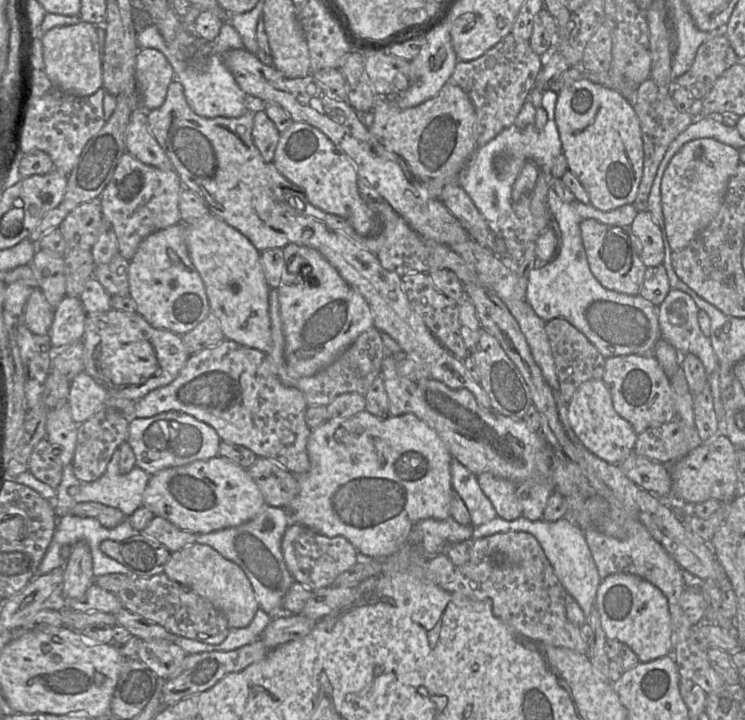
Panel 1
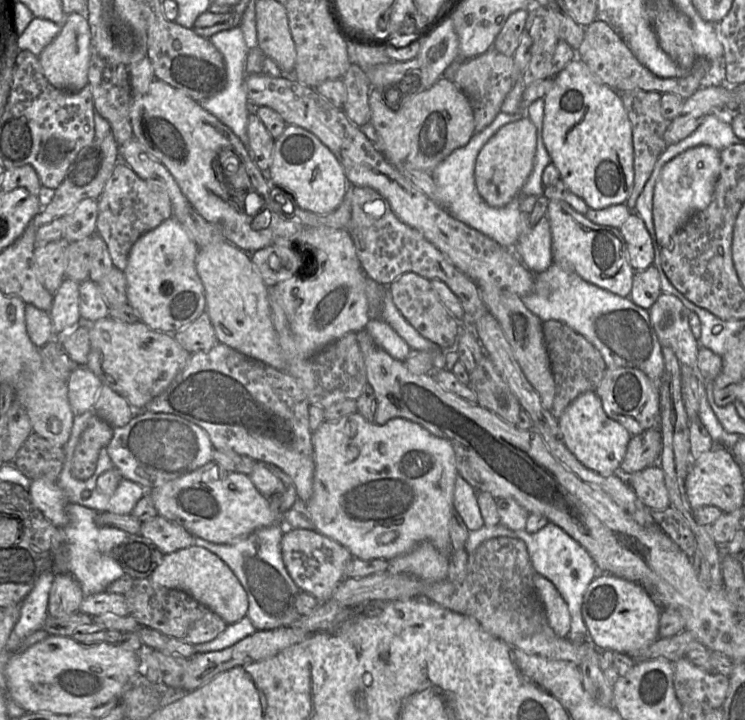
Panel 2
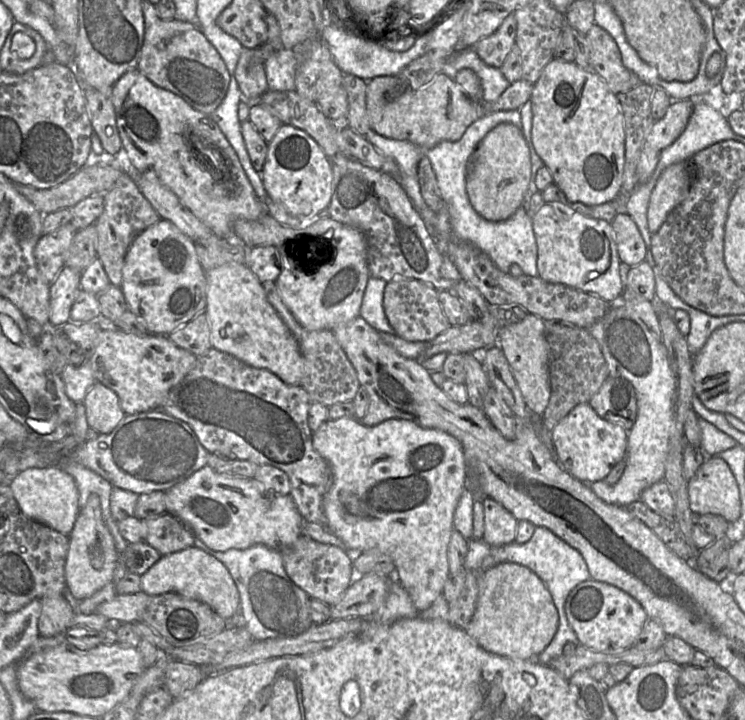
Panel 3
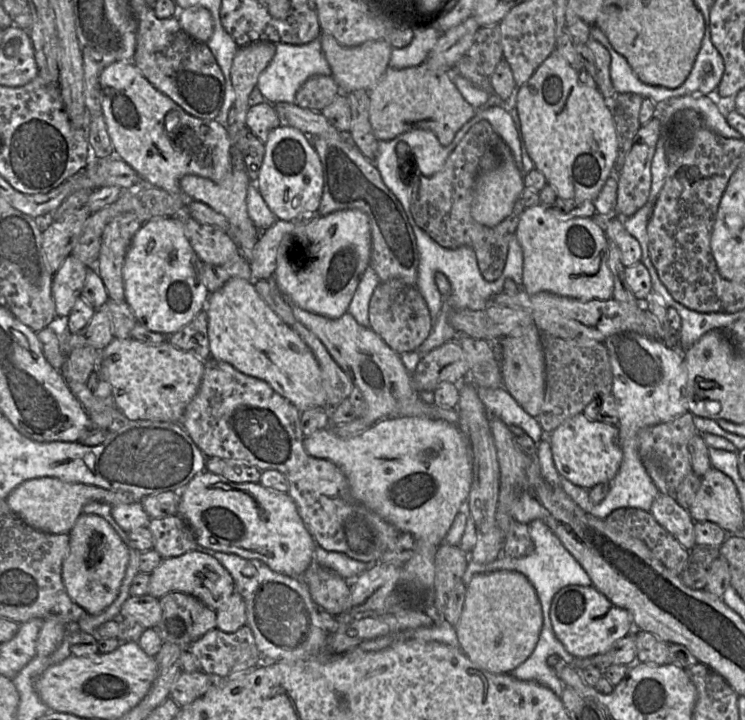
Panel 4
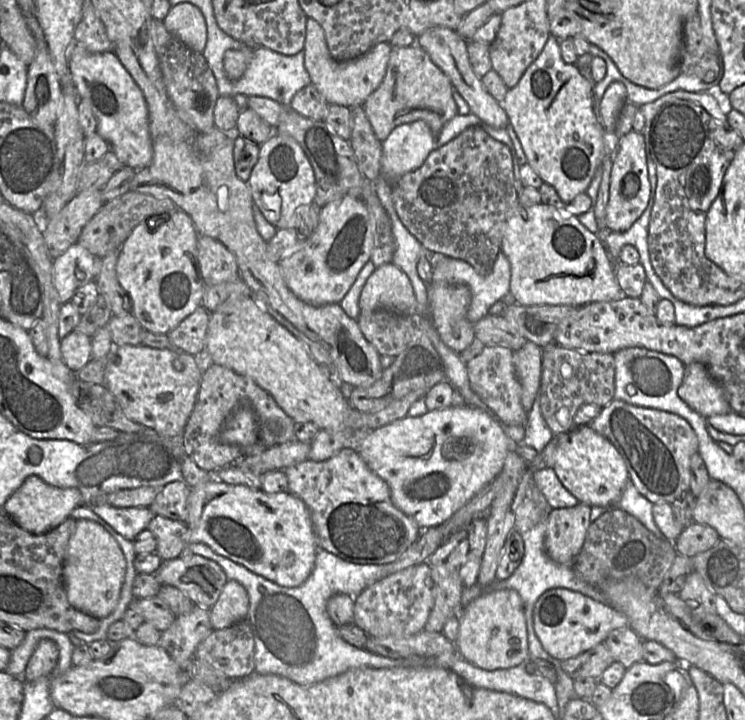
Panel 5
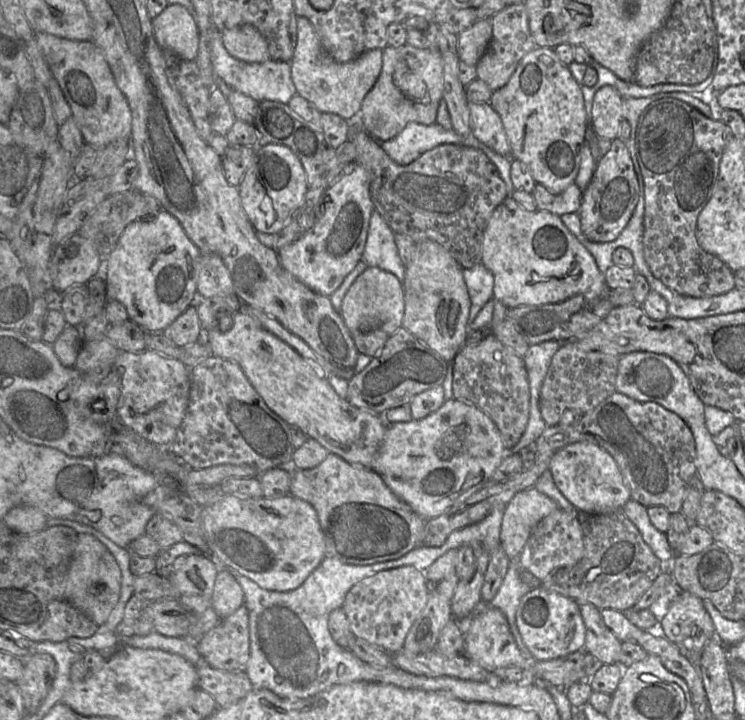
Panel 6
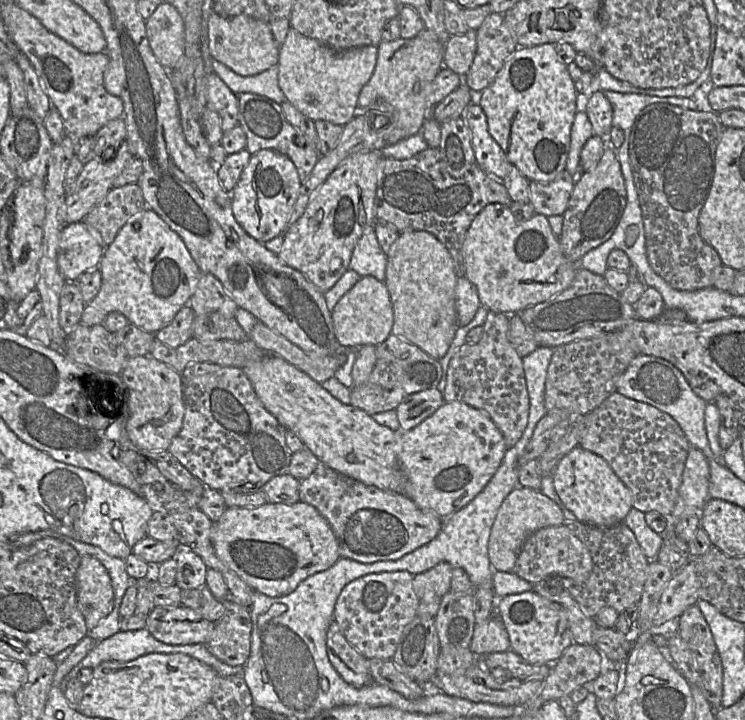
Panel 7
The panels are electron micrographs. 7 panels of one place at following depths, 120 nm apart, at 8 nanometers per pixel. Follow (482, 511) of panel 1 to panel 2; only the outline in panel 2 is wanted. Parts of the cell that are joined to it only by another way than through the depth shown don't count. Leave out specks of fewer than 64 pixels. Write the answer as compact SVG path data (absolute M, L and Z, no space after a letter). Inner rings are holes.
M459 474L455 481L453 503L454 510L461 516L469 531L484 526L477 502L477 491Z

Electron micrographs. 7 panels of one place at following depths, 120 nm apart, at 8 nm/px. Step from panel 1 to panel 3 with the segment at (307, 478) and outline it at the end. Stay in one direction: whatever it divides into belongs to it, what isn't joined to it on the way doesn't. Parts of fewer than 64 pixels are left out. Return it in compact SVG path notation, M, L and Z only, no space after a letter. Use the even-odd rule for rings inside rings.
M355 417L328 419L312 434L313 449L331 467L332 484L323 499L323 512L326 528L338 537L349 549L355 552L378 550L390 556L395 564L395 577L409 594L419 611L427 610L442 595L449 576L448 546L453 530L454 513L460 497L467 487L467 465L461 443L450 434L433 428L423 428L410 420L392 418L375 426L365 426Z

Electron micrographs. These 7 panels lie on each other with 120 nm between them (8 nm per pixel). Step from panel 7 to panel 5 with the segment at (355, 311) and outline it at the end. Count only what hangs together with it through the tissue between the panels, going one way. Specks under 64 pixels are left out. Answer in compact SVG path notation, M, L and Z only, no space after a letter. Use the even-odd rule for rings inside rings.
M393 264L377 267L361 290L359 307L360 311L385 309L416 315L416 301L409 278Z

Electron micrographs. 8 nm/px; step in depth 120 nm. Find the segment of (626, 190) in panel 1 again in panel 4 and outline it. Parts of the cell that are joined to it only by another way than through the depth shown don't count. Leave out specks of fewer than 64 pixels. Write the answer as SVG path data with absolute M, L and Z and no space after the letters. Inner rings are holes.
M555 49L530 79L516 92L516 110L520 119L527 153L535 169L546 178L559 197L582 204L593 202L614 168L617 158L617 136L612 111L588 73L579 73Z

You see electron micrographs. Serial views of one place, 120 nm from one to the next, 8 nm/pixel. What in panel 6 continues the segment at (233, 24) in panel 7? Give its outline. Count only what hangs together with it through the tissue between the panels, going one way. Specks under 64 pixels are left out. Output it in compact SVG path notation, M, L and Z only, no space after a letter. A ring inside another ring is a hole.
M243 24L221 33L223 45L231 56L247 63L271 59L266 39L253 25Z

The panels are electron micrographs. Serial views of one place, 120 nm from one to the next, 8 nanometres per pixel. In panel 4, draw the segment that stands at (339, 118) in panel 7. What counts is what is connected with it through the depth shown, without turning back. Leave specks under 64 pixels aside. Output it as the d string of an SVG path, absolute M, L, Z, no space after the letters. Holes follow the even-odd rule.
M329 33L319 36L322 52L330 66L331 76L339 87L339 92L348 94L355 90L371 90L383 77L389 66L392 46L387 40L368 41L359 46L345 47L340 45Z

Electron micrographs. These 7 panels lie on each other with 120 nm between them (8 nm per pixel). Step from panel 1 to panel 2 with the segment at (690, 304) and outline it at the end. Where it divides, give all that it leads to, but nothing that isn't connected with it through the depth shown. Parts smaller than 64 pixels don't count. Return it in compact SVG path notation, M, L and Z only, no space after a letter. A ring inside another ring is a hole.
M661 293L655 303L648 309L648 313L661 346L670 348L682 365L692 368L694 374L699 376L697 356L701 346L689 326L690 310L677 297Z

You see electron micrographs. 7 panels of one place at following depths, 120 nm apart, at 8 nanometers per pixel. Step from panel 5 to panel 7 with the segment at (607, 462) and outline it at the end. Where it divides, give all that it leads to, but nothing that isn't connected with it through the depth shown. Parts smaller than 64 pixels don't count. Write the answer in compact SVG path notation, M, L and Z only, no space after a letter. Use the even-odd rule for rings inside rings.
M580 446L561 459L553 478L561 501L575 515L577 521L582 523L599 528L613 527L622 523L633 508L630 489L607 461Z

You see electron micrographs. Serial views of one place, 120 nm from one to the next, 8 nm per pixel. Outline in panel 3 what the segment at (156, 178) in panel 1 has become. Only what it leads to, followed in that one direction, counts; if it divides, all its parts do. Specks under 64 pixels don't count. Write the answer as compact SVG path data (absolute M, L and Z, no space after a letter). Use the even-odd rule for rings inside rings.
M123 173L114 186L103 194L104 210L94 223L97 231L97 257L103 264L111 285L120 287L126 253L134 239L146 228L154 225L160 216L128 174Z

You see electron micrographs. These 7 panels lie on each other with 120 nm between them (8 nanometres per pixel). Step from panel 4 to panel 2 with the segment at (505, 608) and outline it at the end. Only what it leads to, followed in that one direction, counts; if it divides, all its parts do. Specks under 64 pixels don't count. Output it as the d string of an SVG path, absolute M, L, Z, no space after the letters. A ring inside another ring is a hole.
M537 572L533 576L533 585L543 604L550 627L558 637L567 637L571 626L571 615L564 598L550 580Z

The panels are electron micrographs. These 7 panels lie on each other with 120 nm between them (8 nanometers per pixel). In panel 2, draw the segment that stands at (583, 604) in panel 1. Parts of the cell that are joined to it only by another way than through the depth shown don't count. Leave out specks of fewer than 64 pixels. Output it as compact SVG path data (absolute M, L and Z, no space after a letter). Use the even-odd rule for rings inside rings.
M548 523L544 528L533 534L525 530L512 531L501 524L493 527L483 526L478 530L469 532L464 549L467 553L471 553L484 541L498 537L510 537L525 542L531 563L536 572L555 585L568 605L571 615L568 636L573 636L574 634L588 635L588 630L582 617L582 602L589 584L599 573L588 551L562 528L553 523Z

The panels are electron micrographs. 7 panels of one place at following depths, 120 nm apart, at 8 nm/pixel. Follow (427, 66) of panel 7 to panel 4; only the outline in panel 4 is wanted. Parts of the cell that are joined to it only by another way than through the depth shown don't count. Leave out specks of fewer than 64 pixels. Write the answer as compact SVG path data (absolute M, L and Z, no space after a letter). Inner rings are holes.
M425 61L404 69L388 66L383 77L369 90L369 122L376 138L379 141L389 141L405 132L422 129L433 132L442 146L451 144L461 127L479 111L460 94L452 81L452 73L452 70L431 70Z

